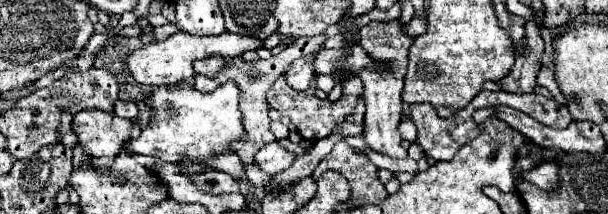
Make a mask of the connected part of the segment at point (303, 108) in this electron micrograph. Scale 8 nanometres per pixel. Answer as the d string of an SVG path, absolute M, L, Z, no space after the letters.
M281 75L273 83L273 87L267 91L267 101L269 101L271 109L277 109L283 117L291 119L291 123L295 125L295 129L301 133L303 139L307 139L311 143L317 143L323 137L329 137L331 131L337 127L337 123L345 121L345 117L351 115L351 109L353 109L351 105L357 105L361 95L363 95L363 81L359 77L351 77L351 79L347 79L343 83L343 95L341 95L339 101L329 101L329 99L319 99L319 97L315 97L309 91L293 91L287 85L285 75Z

